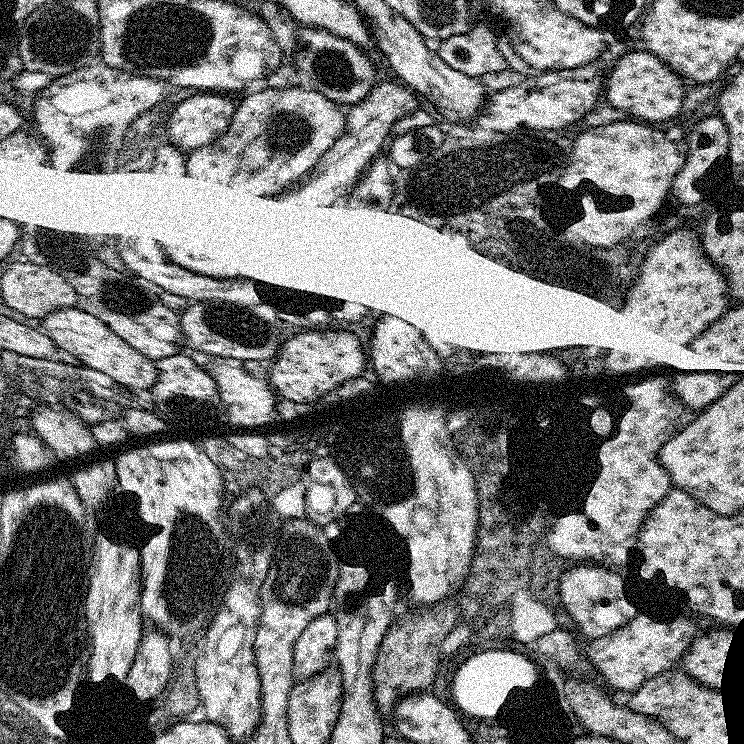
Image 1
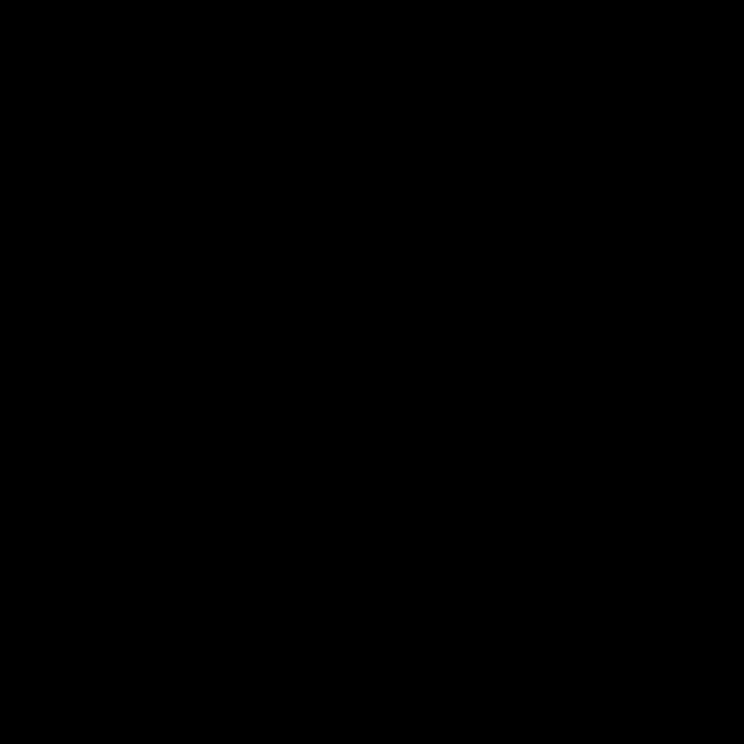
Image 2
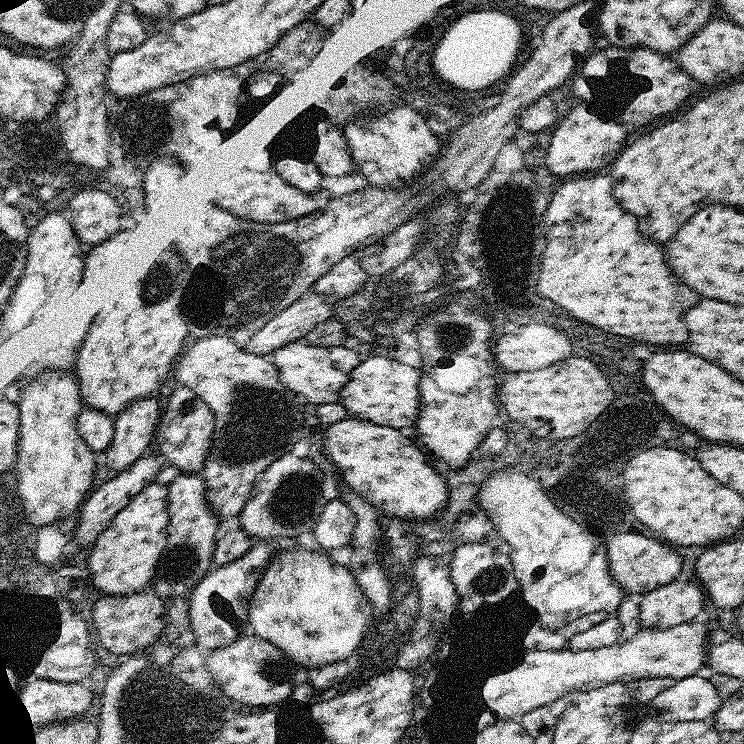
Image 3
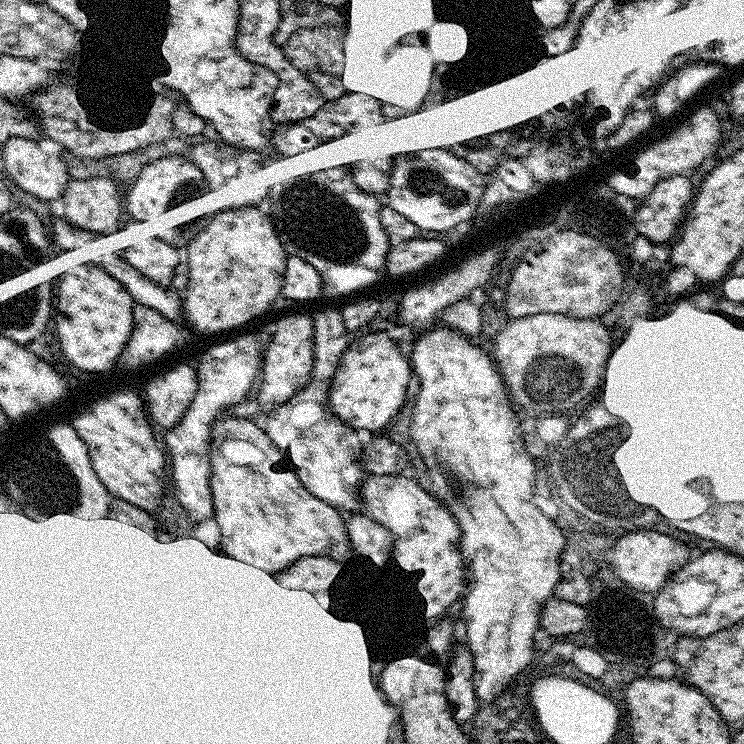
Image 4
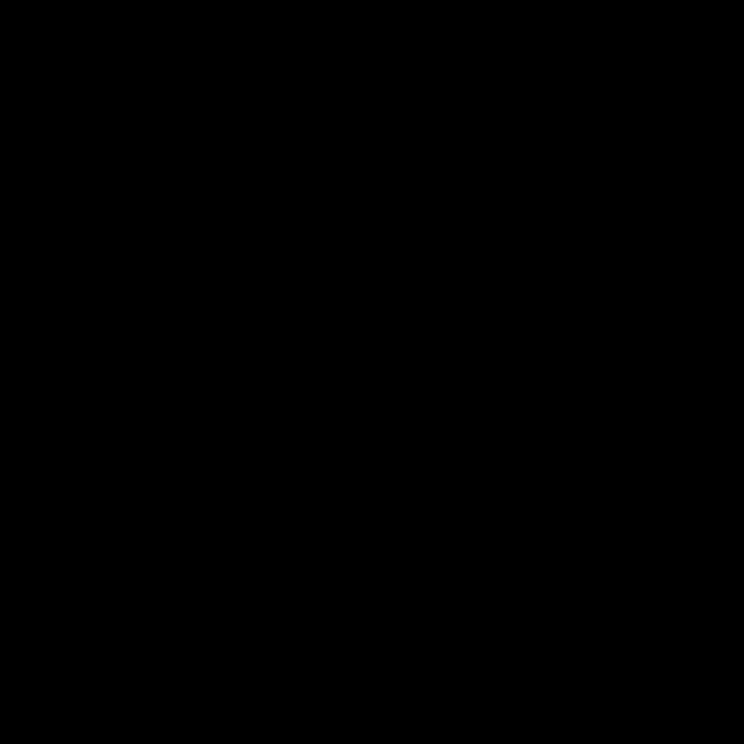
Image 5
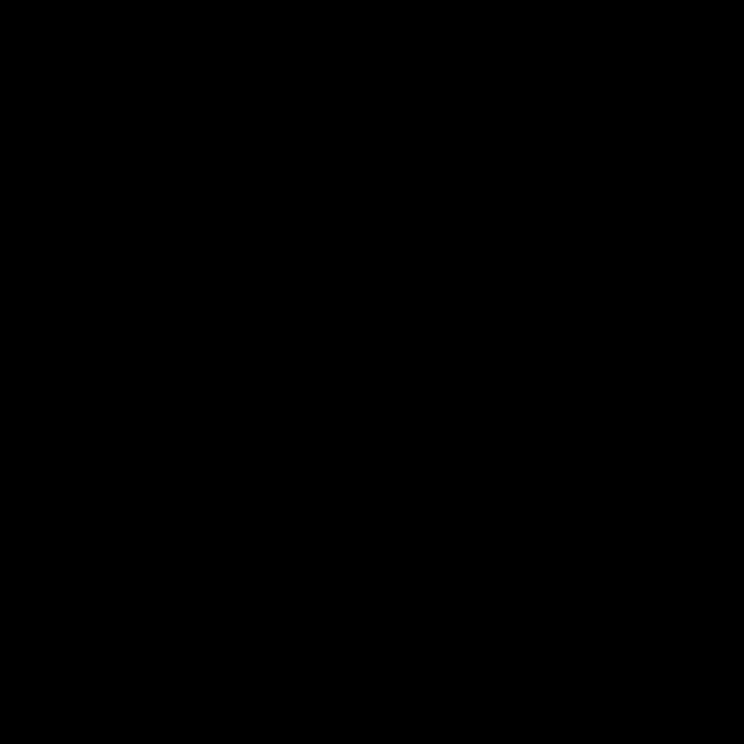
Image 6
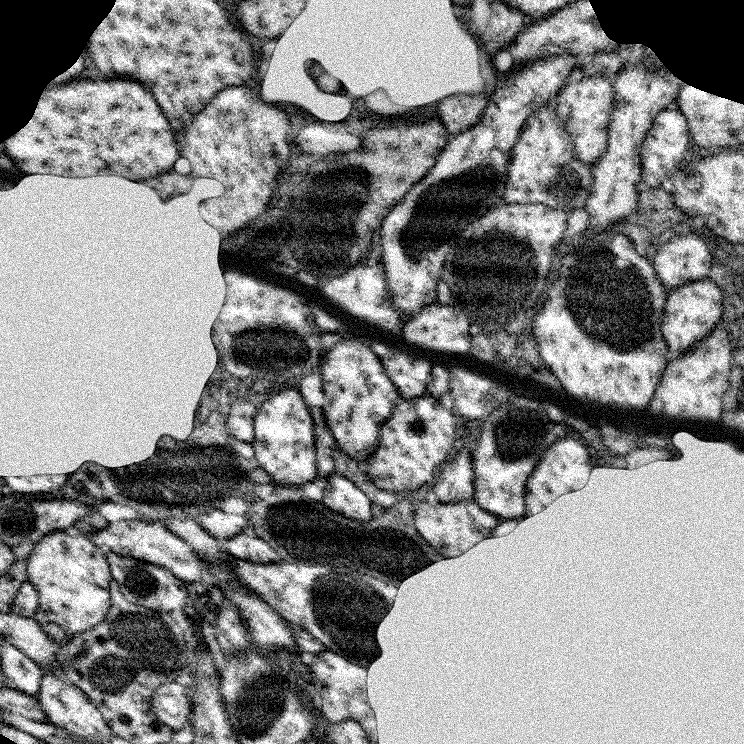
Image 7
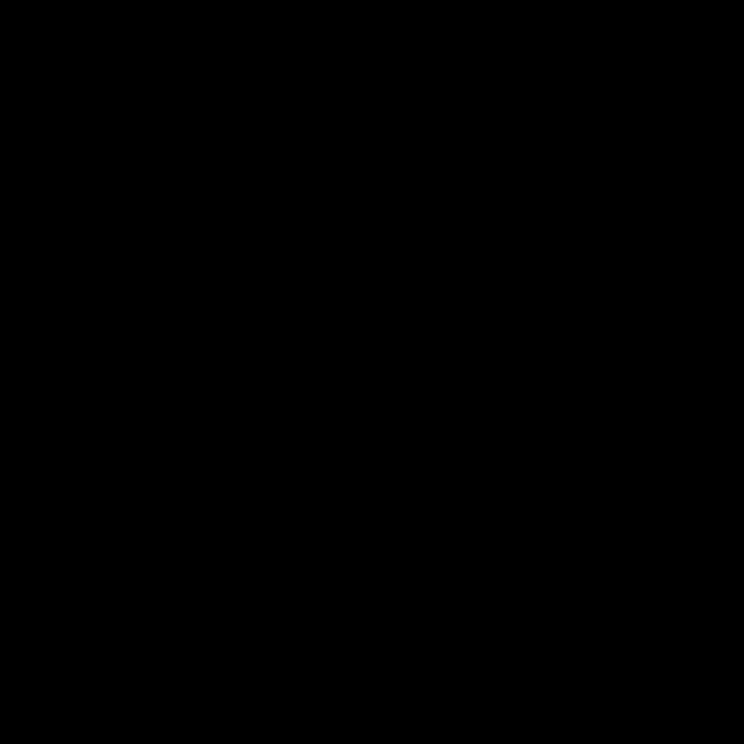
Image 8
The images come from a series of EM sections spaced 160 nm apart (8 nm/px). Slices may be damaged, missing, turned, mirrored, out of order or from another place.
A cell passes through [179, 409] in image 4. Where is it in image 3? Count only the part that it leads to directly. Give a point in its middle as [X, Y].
[186, 431]

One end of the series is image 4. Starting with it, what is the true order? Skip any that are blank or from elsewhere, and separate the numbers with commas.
4, 3, 1, 7

